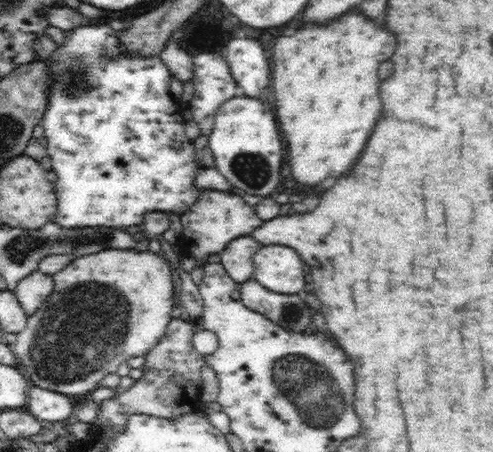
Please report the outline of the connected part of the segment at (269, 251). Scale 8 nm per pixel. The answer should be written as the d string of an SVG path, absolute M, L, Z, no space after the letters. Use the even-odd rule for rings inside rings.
M285 245L262 246L253 257L253 280L279 294L303 294L308 282L303 259Z

